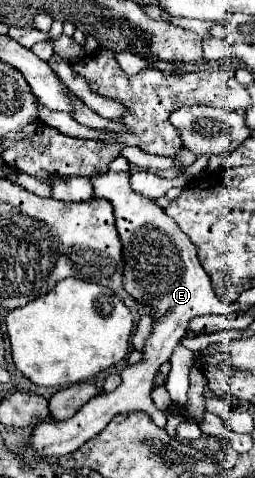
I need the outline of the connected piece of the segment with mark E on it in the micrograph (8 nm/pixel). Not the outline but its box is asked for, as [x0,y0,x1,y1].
[31,173,233,459]

